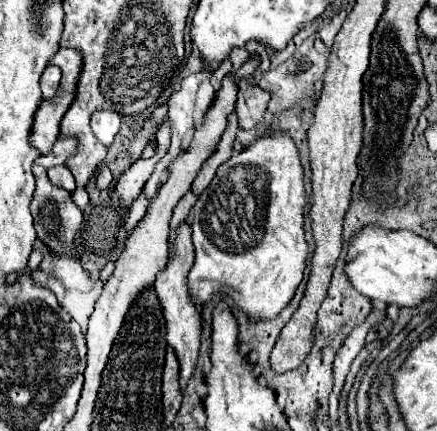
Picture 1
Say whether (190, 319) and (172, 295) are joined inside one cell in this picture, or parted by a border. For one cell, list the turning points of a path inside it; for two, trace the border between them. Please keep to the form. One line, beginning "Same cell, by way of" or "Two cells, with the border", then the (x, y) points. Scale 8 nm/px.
Same cell, by way of (178, 319)

